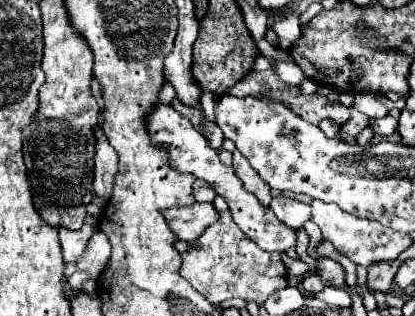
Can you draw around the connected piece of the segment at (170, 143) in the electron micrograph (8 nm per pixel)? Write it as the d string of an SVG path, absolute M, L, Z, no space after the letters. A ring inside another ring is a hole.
M156 103L156 109L152 109L152 113L148 115L148 135L154 147L164 149L168 153L168 161L172 165L172 169L180 171L180 173L190 173L198 179L208 181L214 191L226 199L232 219L234 223L246 233L248 239L252 239L260 249L264 251L286 251L288 247L296 245L296 231L286 227L282 221L276 219L276 215L272 213L270 207L260 205L260 201L256 201L256 197L252 193L248 193L242 185L242 181L236 177L232 167L226 167L220 163L218 155L214 149L208 147L208 141L202 137L202 133L198 133L192 125L192 121L188 121L186 117L182 117L178 111L174 111L170 105L162 105Z

